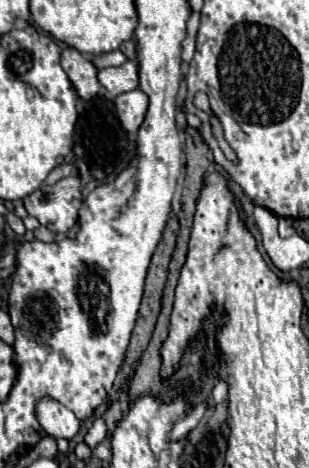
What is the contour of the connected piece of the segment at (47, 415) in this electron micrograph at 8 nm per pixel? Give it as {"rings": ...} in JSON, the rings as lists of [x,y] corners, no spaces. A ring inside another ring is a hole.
{"rings":[[[41,398],[37,404],[37,418],[43,430],[53,438],[71,440],[81,428],[81,420],[69,408],[51,398]]]}

